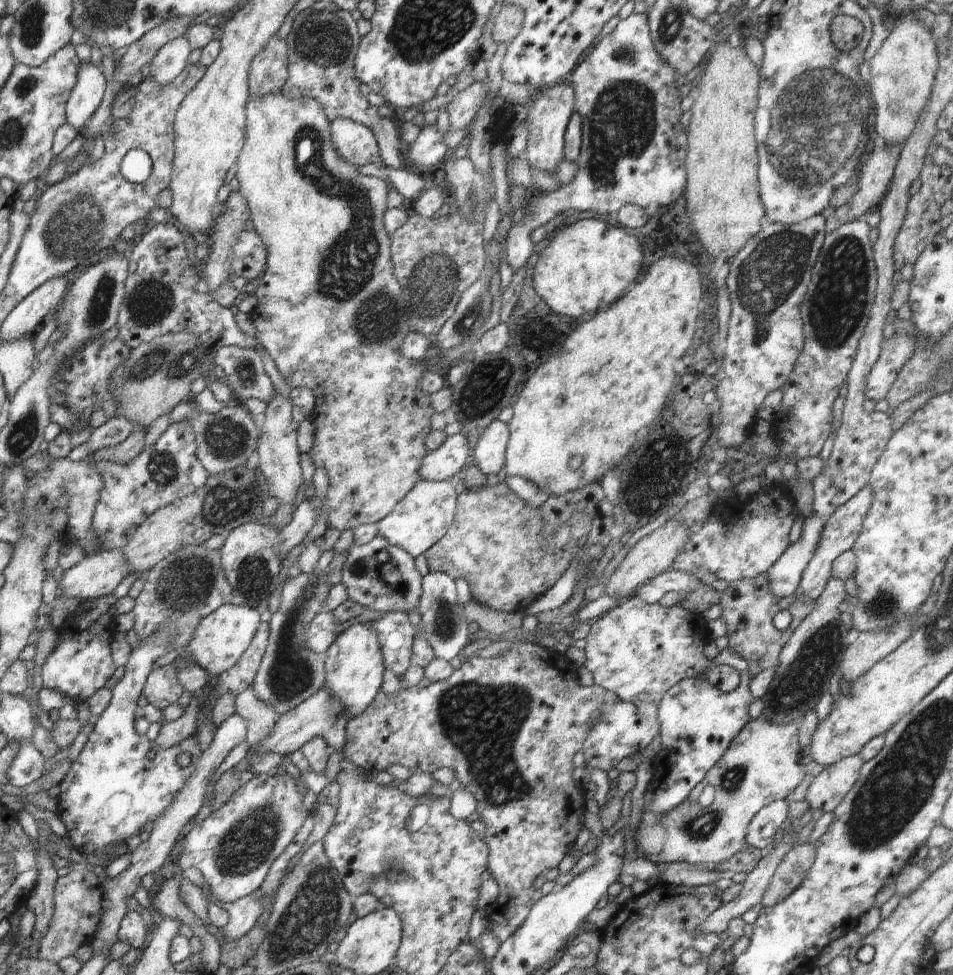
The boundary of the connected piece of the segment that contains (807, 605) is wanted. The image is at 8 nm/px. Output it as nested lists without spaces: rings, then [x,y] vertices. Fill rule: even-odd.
[[[762,574],[758,578],[750,580],[736,580],[729,583],[728,588],[721,594],[722,616],[726,622],[726,638],[729,646],[735,654],[740,654],[750,668],[750,677],[760,674],[767,669],[775,669],[780,663],[780,652],[790,640],[796,628],[802,620],[812,612],[815,602],[805,595],[801,597],[788,596],[788,598],[776,598],[768,588],[768,574]],[[788,610],[792,615],[792,623],[784,630],[777,630],[773,624],[773,618],[778,612]]]

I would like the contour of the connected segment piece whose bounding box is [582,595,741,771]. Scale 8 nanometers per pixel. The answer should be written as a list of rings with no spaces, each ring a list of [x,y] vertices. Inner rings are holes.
[[[635,595],[630,600],[623,600],[591,623],[586,641],[582,644],[586,651],[586,662],[583,666],[592,673],[594,685],[612,690],[620,702],[634,704],[638,710],[630,710],[630,728],[618,728],[606,722],[593,719],[590,724],[590,732],[584,740],[582,754],[586,759],[585,765],[592,768],[601,768],[604,771],[616,768],[618,763],[631,754],[640,753],[651,742],[660,735],[660,724],[658,724],[658,704],[662,696],[673,688],[678,682],[685,679],[698,678],[702,676],[708,684],[716,686],[724,693],[734,692],[740,686],[740,672],[721,662],[719,659],[710,660],[704,656],[704,648],[710,642],[710,634],[707,627],[708,622],[700,613],[692,613],[690,610],[681,608],[680,605],[664,608],[659,603],[648,604],[642,602]]]

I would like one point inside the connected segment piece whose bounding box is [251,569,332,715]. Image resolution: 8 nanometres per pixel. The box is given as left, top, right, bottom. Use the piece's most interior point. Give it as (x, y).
(289, 673)

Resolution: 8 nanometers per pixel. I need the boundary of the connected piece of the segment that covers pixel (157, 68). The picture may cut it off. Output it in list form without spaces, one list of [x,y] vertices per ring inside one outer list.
[[[186,36],[176,38],[160,48],[150,63],[150,78],[158,86],[166,86],[182,74],[188,65],[191,48]]]

